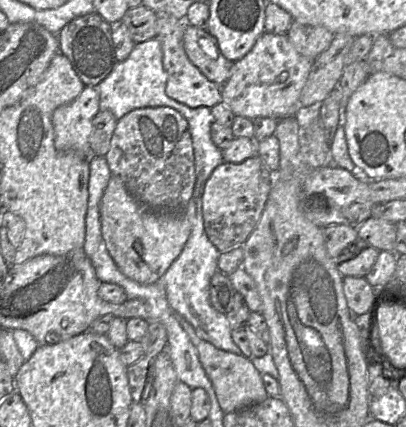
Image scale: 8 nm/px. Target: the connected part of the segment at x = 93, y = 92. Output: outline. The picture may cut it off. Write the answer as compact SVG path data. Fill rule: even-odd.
M87 87L72 102L52 114L54 145L58 151L76 151L92 158L89 138L93 118L100 112L100 98L95 87Z

